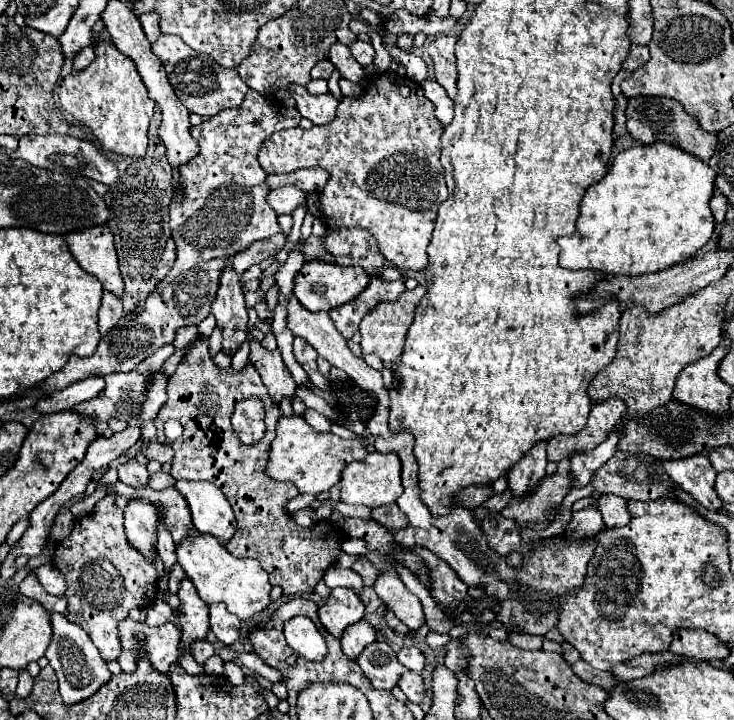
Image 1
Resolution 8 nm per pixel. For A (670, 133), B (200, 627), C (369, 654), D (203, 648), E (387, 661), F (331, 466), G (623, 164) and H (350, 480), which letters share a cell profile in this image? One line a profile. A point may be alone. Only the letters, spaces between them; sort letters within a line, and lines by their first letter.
A
B
C E
D
F
G
H

